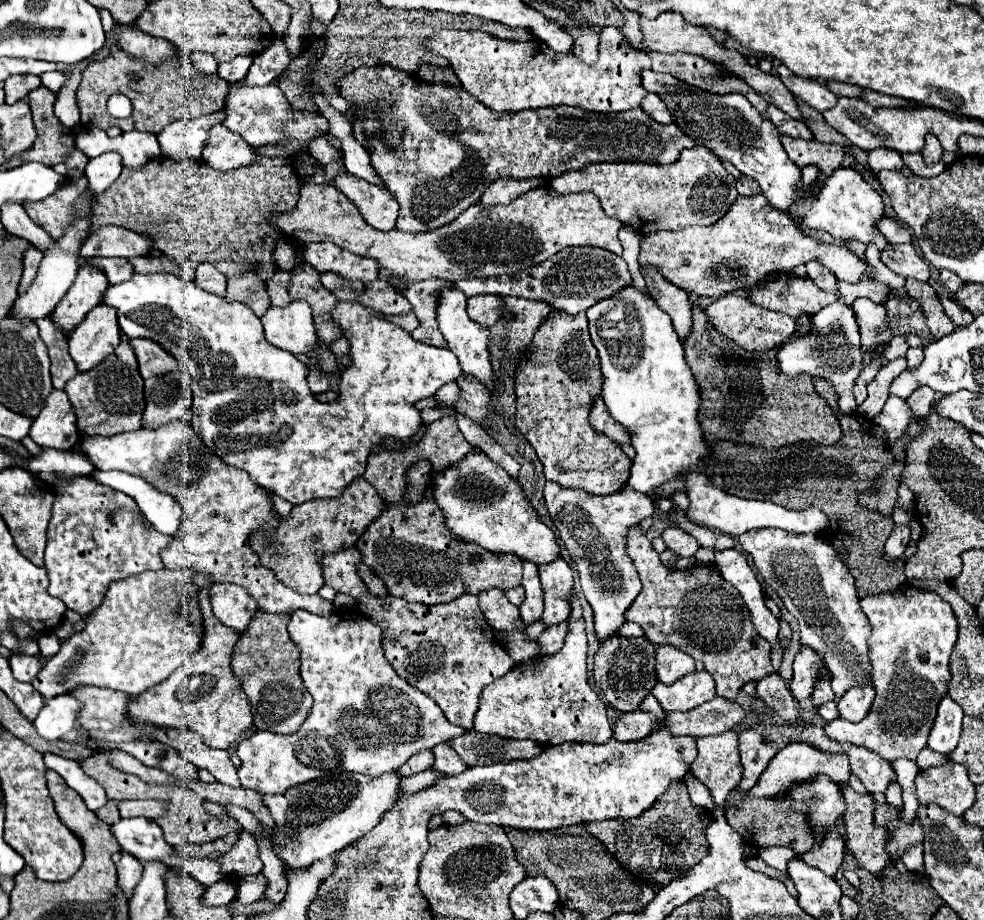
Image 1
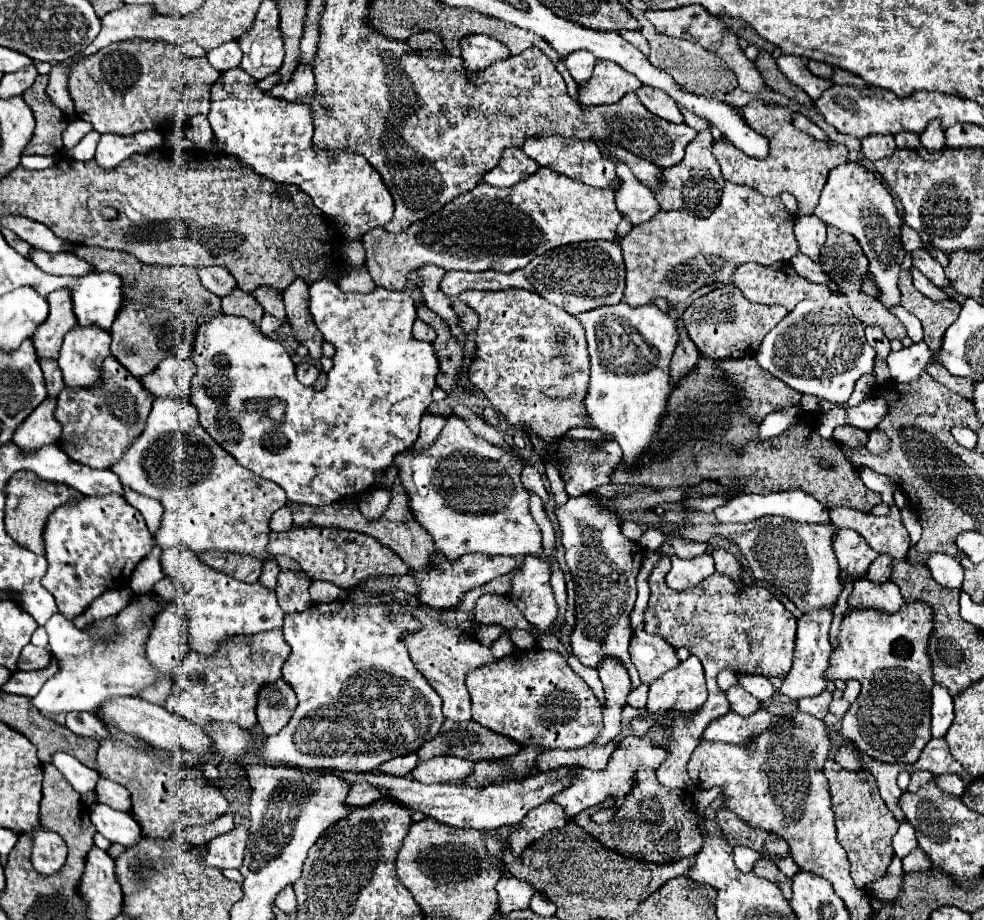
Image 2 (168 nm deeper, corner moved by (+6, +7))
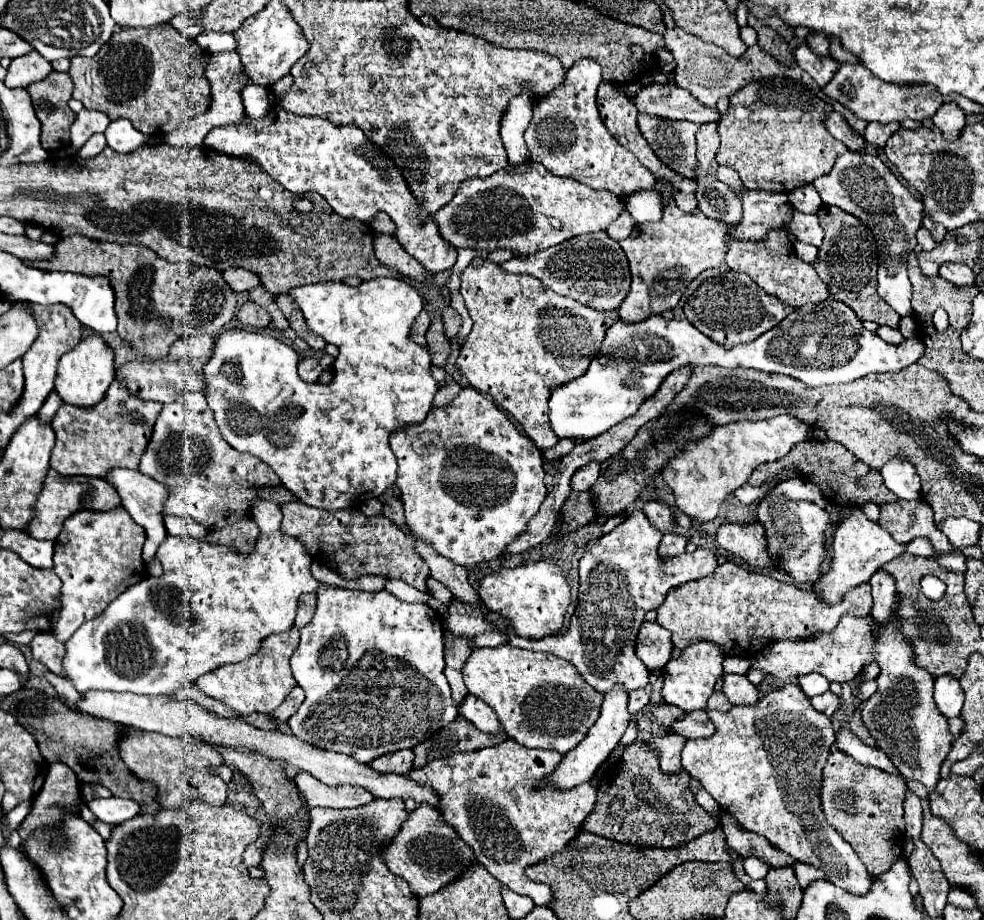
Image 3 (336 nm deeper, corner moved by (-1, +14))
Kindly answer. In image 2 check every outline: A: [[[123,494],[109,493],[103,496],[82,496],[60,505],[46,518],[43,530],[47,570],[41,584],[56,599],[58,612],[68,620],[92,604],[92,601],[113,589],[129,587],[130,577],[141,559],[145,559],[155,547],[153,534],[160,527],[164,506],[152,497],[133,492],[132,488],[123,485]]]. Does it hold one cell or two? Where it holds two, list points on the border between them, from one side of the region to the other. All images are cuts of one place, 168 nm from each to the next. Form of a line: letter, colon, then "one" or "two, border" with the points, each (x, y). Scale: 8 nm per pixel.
A: two, border (123, 494), (123, 498), (141, 514), (145, 525), (153, 533)

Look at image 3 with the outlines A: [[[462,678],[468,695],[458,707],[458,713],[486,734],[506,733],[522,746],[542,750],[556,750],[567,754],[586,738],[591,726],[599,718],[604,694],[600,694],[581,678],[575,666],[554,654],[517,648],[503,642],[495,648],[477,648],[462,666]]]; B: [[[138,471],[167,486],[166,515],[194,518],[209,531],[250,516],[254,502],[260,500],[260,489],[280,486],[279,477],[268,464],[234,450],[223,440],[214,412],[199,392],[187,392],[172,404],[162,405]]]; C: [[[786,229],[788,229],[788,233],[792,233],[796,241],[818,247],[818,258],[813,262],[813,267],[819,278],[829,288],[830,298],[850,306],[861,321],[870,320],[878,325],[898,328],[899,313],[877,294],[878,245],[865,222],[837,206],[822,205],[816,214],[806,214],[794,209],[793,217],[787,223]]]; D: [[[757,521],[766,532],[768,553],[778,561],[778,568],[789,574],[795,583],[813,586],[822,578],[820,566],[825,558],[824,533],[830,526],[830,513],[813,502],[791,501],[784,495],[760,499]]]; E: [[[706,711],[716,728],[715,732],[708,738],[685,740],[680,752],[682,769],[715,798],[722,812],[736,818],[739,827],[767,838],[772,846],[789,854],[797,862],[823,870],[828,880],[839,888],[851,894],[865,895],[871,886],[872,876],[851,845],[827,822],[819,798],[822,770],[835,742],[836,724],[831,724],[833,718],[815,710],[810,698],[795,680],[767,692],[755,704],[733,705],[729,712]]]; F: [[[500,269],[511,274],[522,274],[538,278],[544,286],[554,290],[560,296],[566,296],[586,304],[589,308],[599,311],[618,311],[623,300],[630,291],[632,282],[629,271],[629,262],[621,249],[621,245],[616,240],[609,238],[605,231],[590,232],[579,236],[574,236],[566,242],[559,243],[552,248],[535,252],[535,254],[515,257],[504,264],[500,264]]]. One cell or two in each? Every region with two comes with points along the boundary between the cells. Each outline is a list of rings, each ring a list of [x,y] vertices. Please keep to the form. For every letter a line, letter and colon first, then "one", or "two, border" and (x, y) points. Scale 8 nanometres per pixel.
A: two, border (468, 694), (470, 693), (481, 699), (491, 708), (504, 732)
B: one
C: two, border (816, 214), (823, 233), (819, 247)
D: one
E: one
F: one

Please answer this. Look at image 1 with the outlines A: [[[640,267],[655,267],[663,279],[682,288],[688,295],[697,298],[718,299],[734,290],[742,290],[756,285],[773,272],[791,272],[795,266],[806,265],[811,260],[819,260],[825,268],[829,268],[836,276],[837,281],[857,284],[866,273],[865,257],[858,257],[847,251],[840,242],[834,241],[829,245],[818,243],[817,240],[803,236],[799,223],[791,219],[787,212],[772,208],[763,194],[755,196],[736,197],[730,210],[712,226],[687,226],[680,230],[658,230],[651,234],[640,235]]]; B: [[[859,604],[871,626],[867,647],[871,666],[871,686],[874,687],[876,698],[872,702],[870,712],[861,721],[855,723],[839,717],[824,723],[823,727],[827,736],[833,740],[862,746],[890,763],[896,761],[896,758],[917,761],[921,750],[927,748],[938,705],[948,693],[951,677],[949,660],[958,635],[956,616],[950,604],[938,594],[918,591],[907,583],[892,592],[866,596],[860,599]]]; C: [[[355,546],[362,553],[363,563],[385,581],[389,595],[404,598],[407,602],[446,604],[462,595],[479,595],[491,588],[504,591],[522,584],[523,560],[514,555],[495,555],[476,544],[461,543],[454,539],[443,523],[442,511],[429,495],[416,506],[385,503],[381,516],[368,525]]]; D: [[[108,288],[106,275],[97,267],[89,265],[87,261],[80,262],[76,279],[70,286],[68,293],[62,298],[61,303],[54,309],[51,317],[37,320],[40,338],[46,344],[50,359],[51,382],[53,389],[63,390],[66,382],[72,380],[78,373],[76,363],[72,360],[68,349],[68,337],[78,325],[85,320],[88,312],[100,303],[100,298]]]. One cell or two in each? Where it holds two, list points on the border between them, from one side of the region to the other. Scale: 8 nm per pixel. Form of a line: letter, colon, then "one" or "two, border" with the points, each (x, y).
A: one
B: one
C: one
D: two, border (51, 317), (52, 323), (67, 337)

